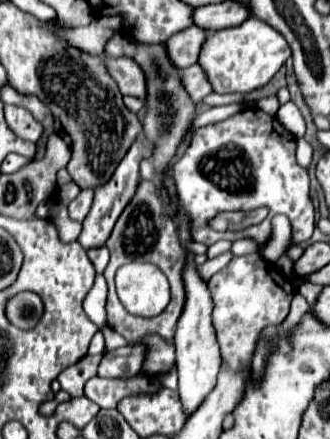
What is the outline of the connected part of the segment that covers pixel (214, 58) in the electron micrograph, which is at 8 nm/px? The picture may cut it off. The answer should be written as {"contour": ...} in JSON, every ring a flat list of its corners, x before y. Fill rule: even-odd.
{"contour":[[251,16,241,26,233,26,231,30,215,30,215,34,209,34,203,44,199,64,207,72,215,92,251,92,265,86,289,56,291,48,287,40,275,32,273,26,267,26,267,22,259,22,259,18]]}

